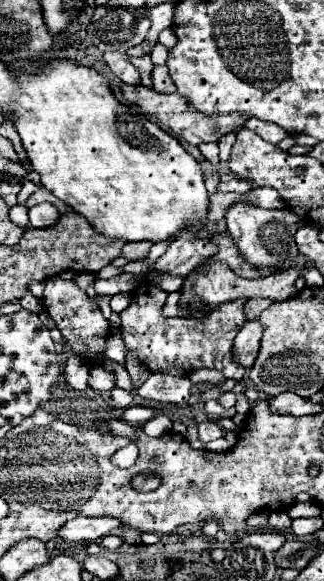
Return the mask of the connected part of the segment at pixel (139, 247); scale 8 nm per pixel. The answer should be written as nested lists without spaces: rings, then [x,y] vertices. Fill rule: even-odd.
[[[148,241],[126,243],[126,245],[122,247],[122,257],[126,257],[128,261],[138,261],[138,259],[142,259],[142,257],[148,253],[150,247],[152,247],[152,245],[150,245]]]

